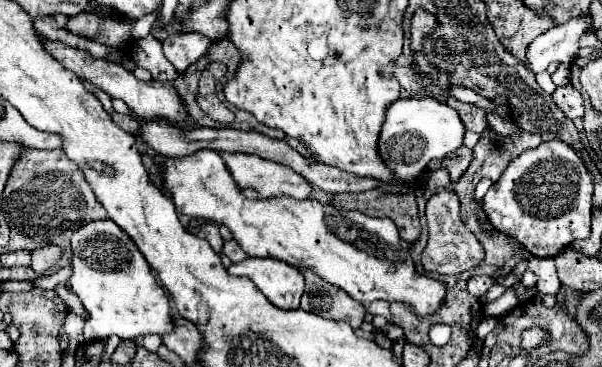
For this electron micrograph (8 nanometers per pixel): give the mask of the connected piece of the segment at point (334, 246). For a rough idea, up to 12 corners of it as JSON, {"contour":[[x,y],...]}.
{"contour":[[215,150],[163,158],[179,214],[251,258],[309,268],[365,306],[433,314],[391,220],[249,200]]}

